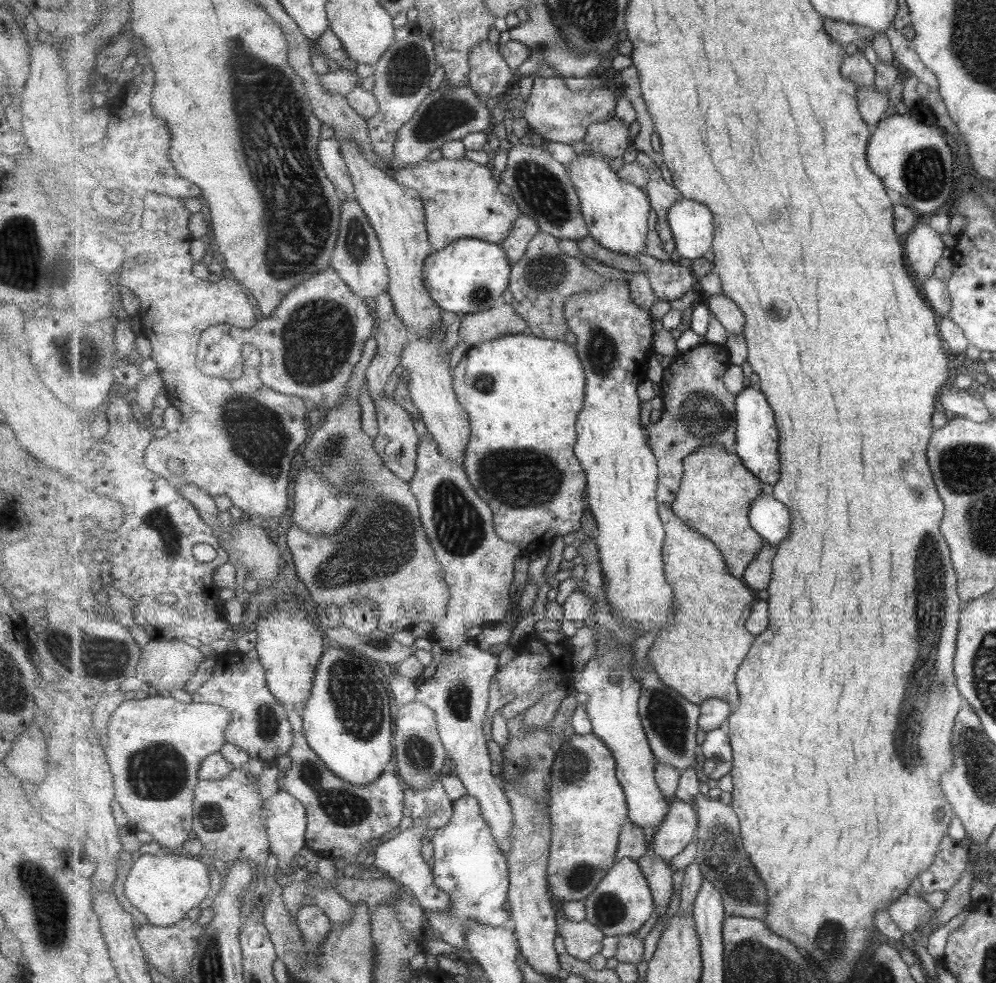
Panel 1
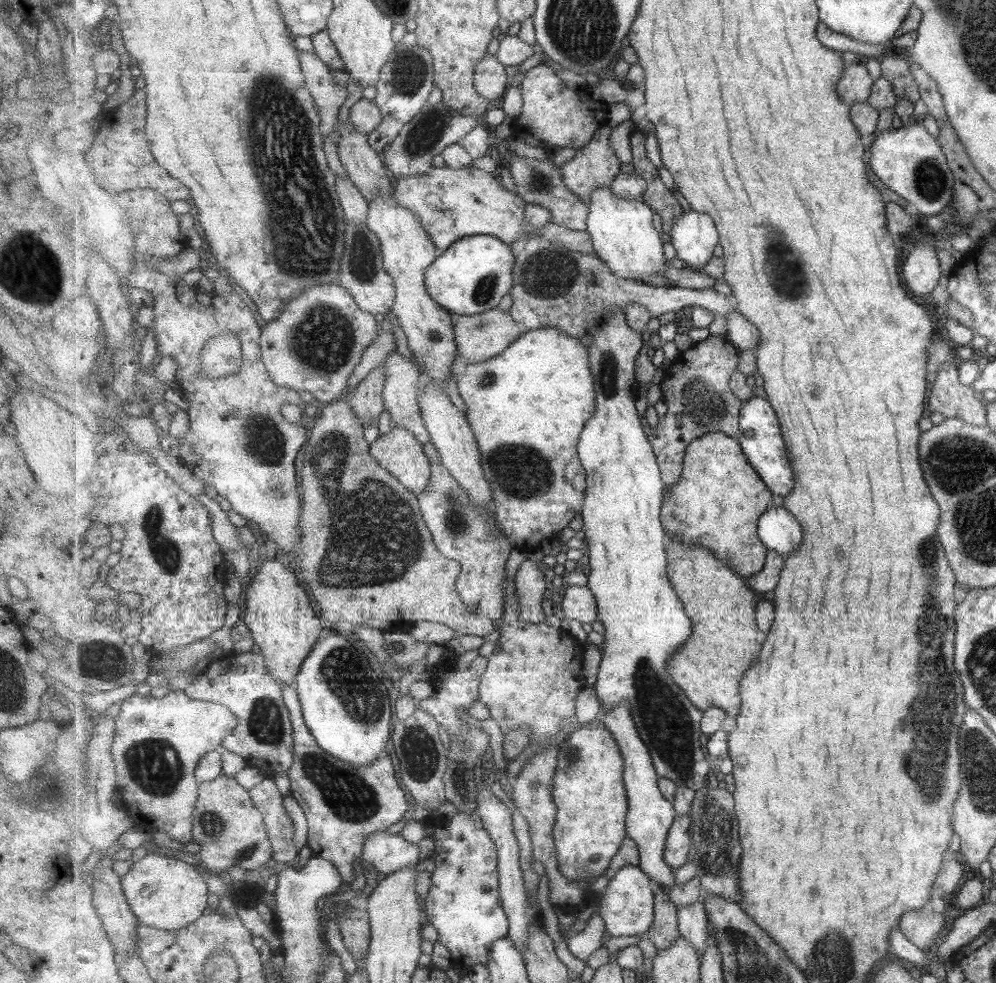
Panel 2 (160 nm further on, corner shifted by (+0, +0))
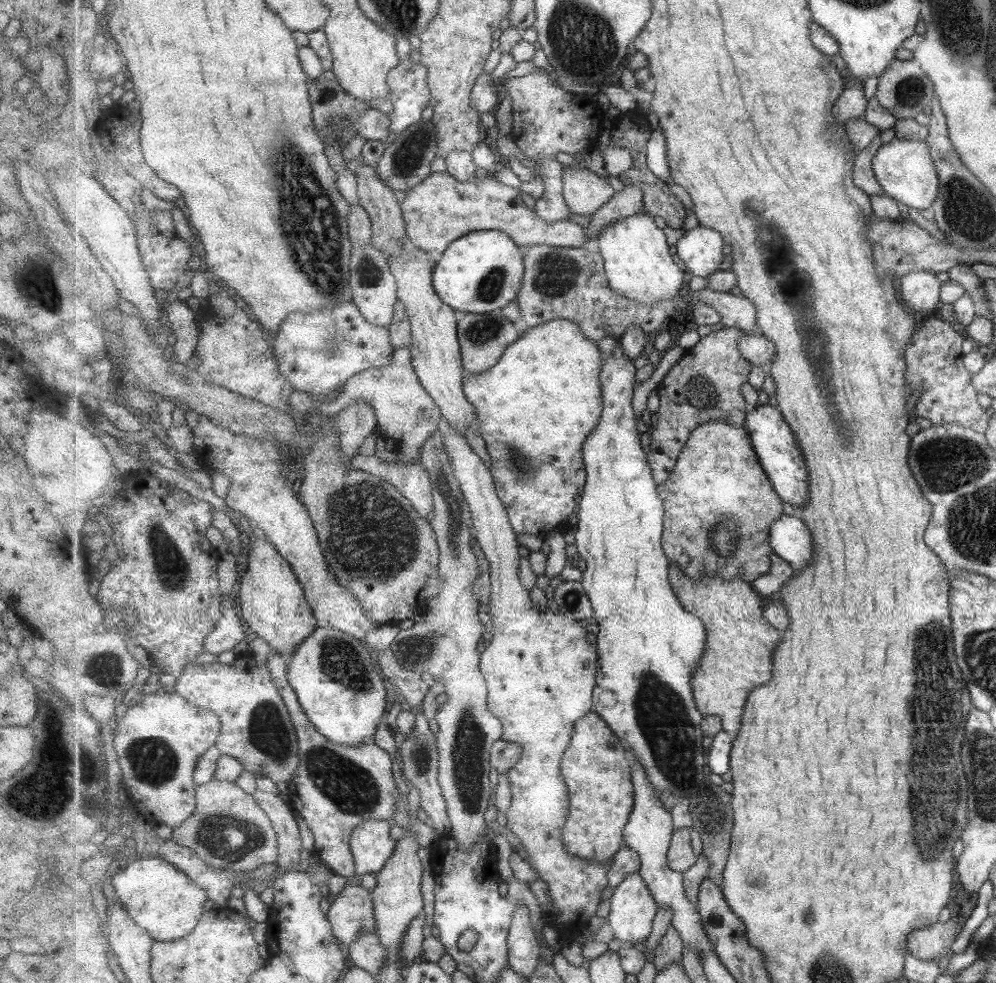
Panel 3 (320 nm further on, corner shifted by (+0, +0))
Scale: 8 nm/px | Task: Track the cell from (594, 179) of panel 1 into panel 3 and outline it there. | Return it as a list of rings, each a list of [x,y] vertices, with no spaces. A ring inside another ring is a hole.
[[[640,212],[612,222],[600,232],[597,241],[599,252],[605,260],[610,286],[619,294],[640,304],[655,304],[687,290],[690,273],[675,264],[667,236],[661,228],[657,228],[650,215]]]

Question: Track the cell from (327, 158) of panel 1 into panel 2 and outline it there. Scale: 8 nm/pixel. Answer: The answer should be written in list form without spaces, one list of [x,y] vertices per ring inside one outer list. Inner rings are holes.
[[[339,178],[338,194],[346,214],[347,224],[366,224],[370,204],[350,178]]]

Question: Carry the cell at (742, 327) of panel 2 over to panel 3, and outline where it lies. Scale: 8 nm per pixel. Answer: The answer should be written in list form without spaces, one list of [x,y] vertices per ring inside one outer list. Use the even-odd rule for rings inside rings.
[[[762,332],[746,334],[739,341],[739,348],[742,355],[755,366],[768,369],[778,355],[777,345],[769,340]]]

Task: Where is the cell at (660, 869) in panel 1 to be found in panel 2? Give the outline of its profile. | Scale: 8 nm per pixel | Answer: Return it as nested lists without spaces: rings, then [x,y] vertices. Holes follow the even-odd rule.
[[[657,884],[655,894],[656,917],[648,936],[658,952],[661,952],[673,946],[682,937],[682,934],[678,921],[678,909],[669,898],[668,889]]]

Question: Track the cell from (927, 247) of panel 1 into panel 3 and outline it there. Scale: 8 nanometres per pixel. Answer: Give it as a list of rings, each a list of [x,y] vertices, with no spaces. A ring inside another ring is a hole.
[[[916,270],[896,280],[903,304],[912,312],[929,312],[940,300],[939,282],[929,270]]]

